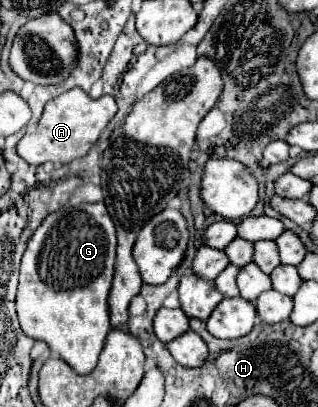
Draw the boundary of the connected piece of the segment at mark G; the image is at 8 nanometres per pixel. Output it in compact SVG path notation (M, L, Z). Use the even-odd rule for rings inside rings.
M103 201L81 203L77 207L63 207L51 213L29 239L23 253L19 289L17 289L17 315L25 335L45 341L51 351L59 353L79 375L87 375L95 369L99 353L105 345L105 337L111 331L109 323L109 289L115 263L115 225L107 213Z

